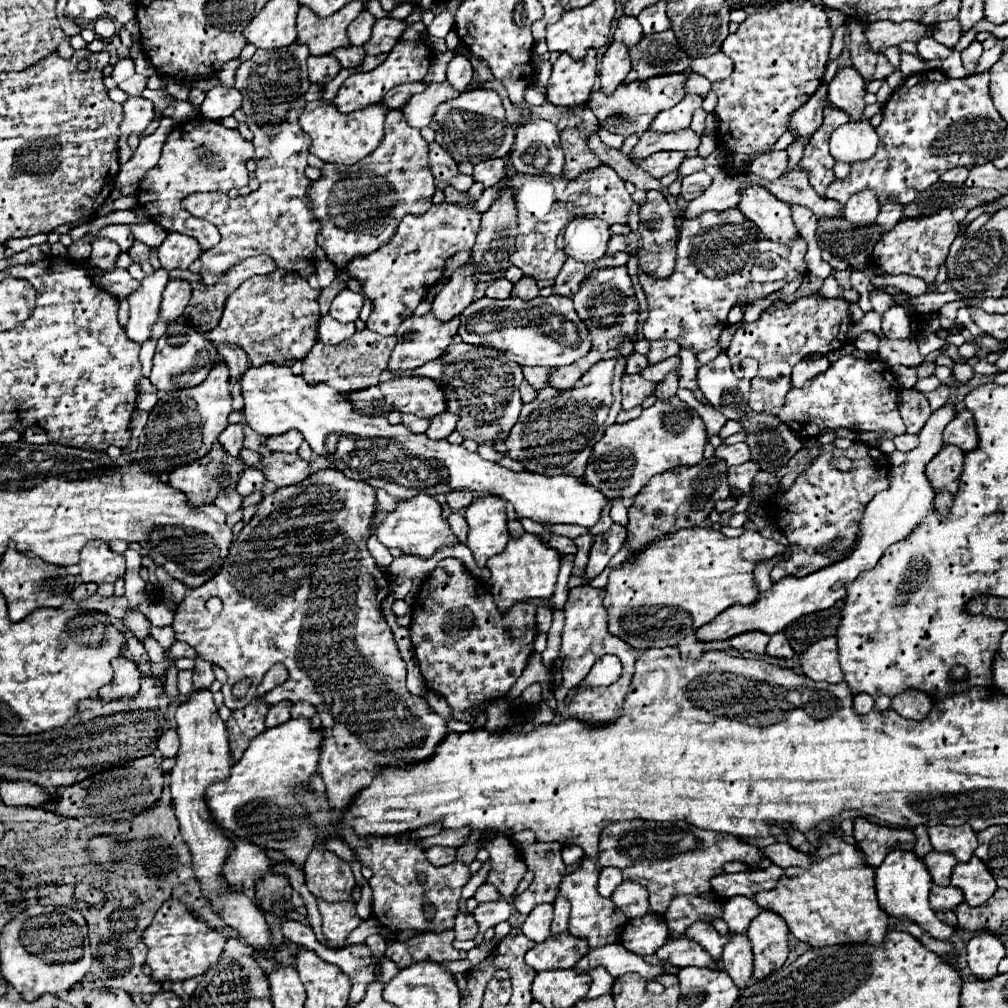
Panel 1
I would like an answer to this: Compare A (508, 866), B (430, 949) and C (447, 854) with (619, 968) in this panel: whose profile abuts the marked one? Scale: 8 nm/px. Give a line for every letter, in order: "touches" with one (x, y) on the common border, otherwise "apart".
A: apart
B: apart
C: apart

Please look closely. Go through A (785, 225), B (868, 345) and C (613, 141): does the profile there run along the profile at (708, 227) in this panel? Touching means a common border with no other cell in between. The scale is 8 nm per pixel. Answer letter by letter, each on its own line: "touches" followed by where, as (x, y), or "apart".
A: touches (761, 232)
B: apart
C: apart

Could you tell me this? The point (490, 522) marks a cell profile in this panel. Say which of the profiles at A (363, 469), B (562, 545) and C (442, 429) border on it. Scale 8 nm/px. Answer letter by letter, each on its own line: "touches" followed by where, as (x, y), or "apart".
A: touches (497, 496)
B: apart
C: apart

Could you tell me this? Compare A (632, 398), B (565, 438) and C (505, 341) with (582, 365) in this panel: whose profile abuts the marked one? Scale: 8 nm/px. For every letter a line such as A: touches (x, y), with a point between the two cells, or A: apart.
A: apart
B: touches (575, 382)
C: touches (571, 362)

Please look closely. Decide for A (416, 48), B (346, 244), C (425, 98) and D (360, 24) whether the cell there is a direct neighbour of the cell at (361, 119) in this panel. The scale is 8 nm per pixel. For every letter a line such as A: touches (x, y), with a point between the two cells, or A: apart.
A: touches (353, 110)
B: touches (373, 150)
C: apart
D: apart

